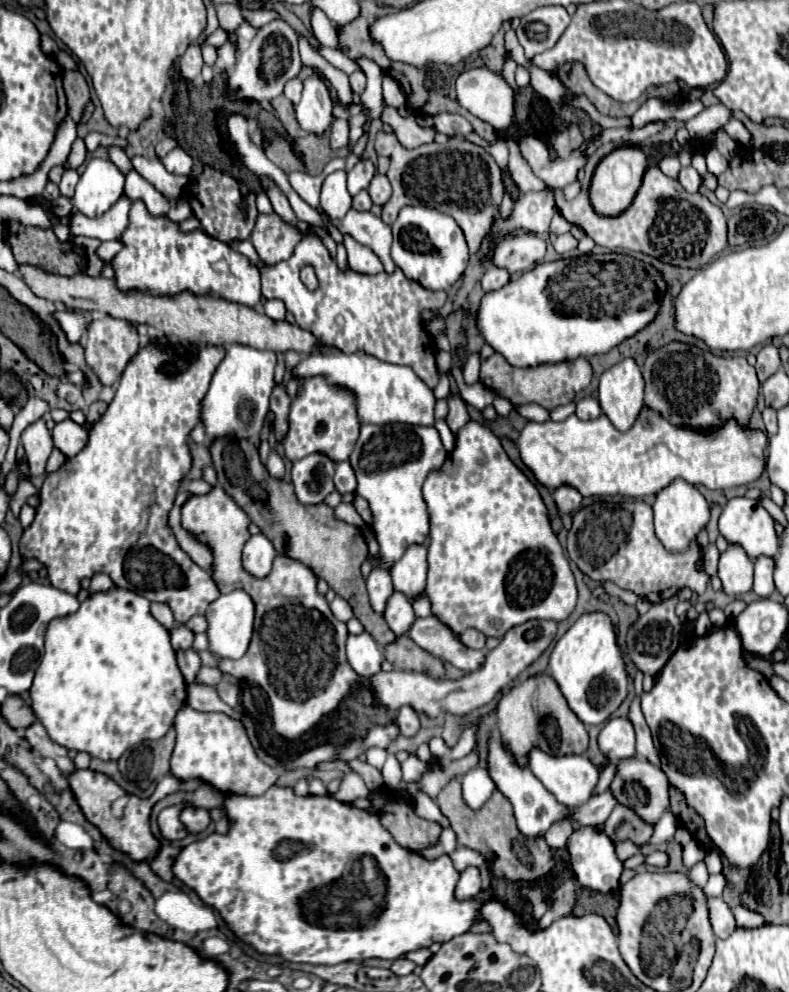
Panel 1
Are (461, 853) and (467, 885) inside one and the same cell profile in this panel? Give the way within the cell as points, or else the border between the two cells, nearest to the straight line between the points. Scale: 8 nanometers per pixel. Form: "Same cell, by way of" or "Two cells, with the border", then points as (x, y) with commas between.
Two cells, with the border (460, 872), (464, 871), (464, 869), (467, 869), (471, 866), (477, 867), (479, 869), (479, 874), (481, 876), (481, 891)

